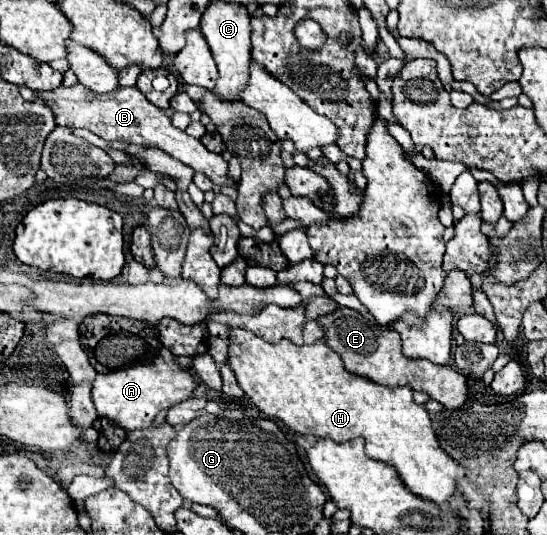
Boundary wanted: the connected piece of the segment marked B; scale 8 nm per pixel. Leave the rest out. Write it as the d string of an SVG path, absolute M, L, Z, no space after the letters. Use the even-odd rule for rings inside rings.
M77 83L73 87L59 85L57 89L39 91L37 95L53 109L53 113L57 115L57 125L89 129L91 133L99 135L107 143L117 139L117 141L137 143L143 147L159 147L171 157L189 165L193 171L205 173L215 185L235 187L235 181L229 177L229 163L219 153L207 151L199 139L193 139L185 131L173 127L171 119L159 107L149 103L137 87L117 87L113 93L99 95L99 93L91 93L91 89Z

